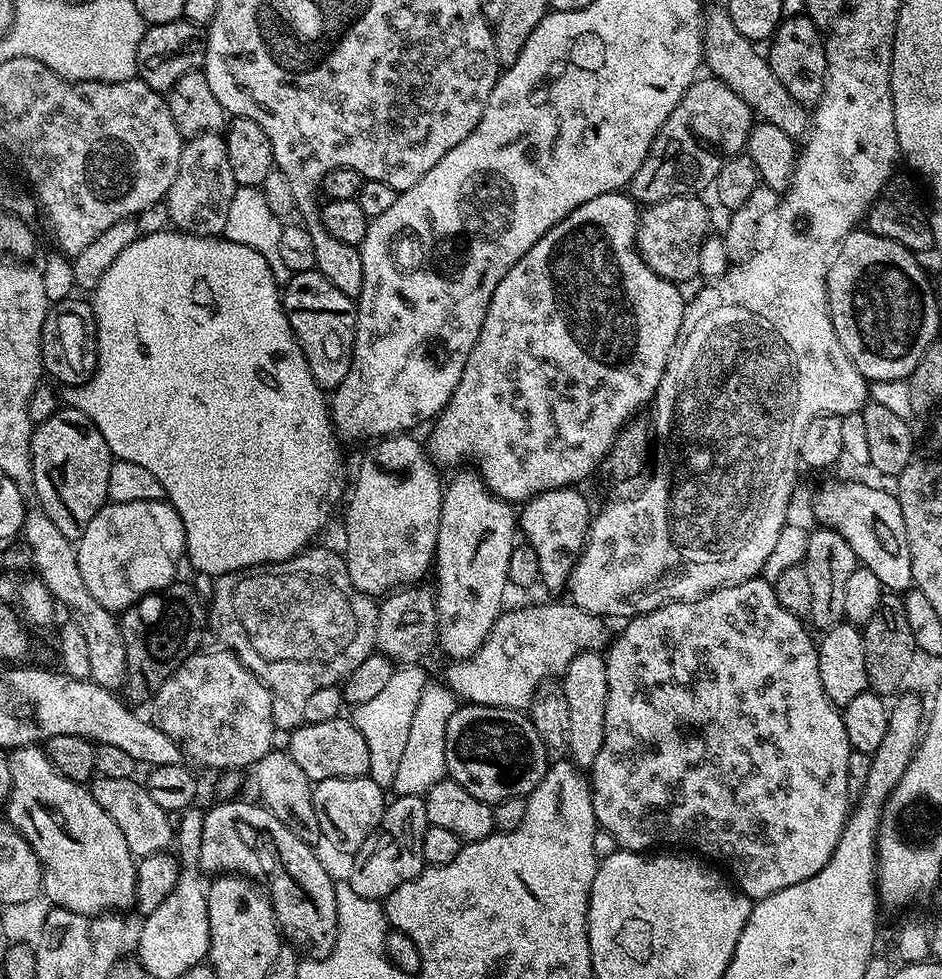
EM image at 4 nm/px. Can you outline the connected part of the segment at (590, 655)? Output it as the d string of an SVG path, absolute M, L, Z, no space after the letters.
M599 651L583 652L570 662L565 670L562 683L568 707L568 751L573 764L581 770L591 769L598 750L602 750L604 737L604 719L606 718L606 682L605 657Z

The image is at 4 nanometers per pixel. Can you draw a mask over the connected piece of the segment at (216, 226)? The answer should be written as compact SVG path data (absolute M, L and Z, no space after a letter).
M219 131L201 132L187 141L180 155L178 174L166 197L168 219L177 229L198 236L220 236L226 226L226 214L230 214L230 198L234 198L238 185L234 170L230 170L230 158L226 154L226 139Z

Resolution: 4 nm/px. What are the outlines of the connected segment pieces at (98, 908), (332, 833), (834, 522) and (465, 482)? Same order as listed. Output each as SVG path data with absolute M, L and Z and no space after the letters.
M29 746L26 748L17 748L15 751L11 753L8 757L8 761L10 762L10 794L8 795L8 802L6 805L6 819L9 824L12 825L13 828L16 829L16 831L22 833L24 837L26 838L26 842L28 844L31 844L32 849L34 850L34 854L36 857L40 860L40 868L43 870L42 874L42 892L43 895L46 897L48 895L48 904L58 907L58 908L65 908L66 910L70 910L74 914L82 914L83 916L98 916L104 913L107 913L109 910L124 910L120 908L129 908L131 909L133 905L136 903L136 866L137 861L134 859L131 850L126 846L126 838L122 834L122 830L118 830L118 825L115 824L114 818L110 818L110 814L106 814L106 810L102 810L102 806L98 806L98 802L94 797L92 797L91 791L85 785L79 784L78 782L74 782L70 778L66 778L63 774L61 774L60 771L58 771L57 768L52 765L52 763L48 760L48 756L46 753L44 753L43 747L40 746Z
M369 775L354 778L326 778L312 786L314 814L318 814L320 835L332 848L340 852L355 854L364 845L366 838L375 836L382 822L386 807L385 789L380 788Z
M834 482L832 484L826 485L818 494L814 502L814 514L819 519L817 520L823 527L832 528L836 533L842 534L843 538L850 544L850 548L854 550L857 561L863 566L870 570L873 570L874 574L878 576L878 580L882 582L884 588L887 591L902 594L911 589L913 585L913 566L910 563L909 556L909 542L906 538L906 526L902 517L902 508L898 505L898 500L895 493L891 491L884 492L880 488L864 484L862 482Z
M456 472L447 477L440 503L440 521L434 557L434 595L436 598L436 639L439 651L452 656L453 661L466 660L473 656L490 634L494 622L500 617L504 604L504 591L510 588L508 564L512 550L518 544L518 512L509 501L496 496L484 484L479 472Z

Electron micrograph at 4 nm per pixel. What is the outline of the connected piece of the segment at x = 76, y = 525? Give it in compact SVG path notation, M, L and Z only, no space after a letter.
M75 406L61 407L55 414L39 421L32 430L32 483L36 488L36 496L39 507L47 512L66 534L66 538L73 542L79 540L80 535L86 530L90 518L98 514L98 510L109 503L108 479L110 478L110 466L114 463L112 451L108 448L106 438L102 438L100 431L94 426L94 422L87 414L81 412Z

